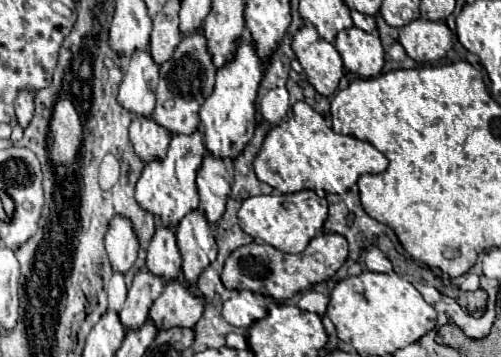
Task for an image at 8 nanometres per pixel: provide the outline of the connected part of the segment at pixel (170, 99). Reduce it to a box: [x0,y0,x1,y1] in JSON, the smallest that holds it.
[153,29,217,135]

